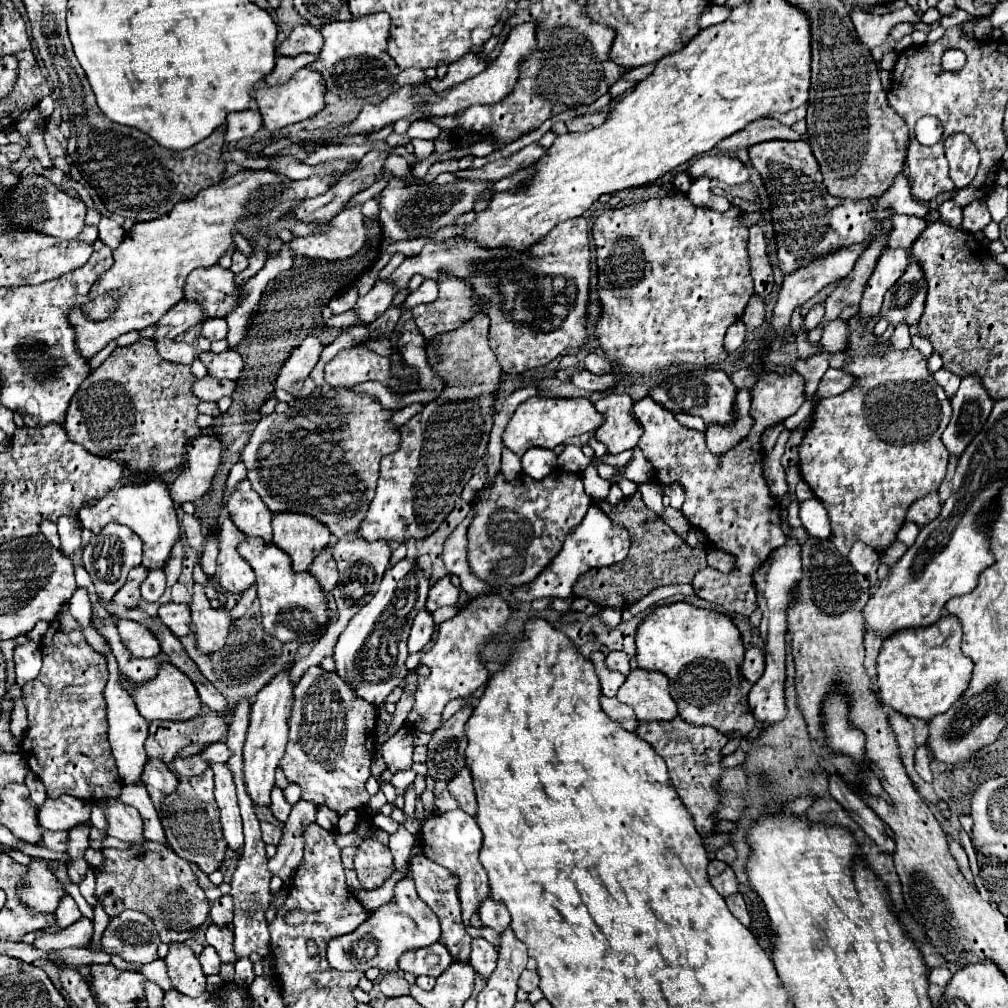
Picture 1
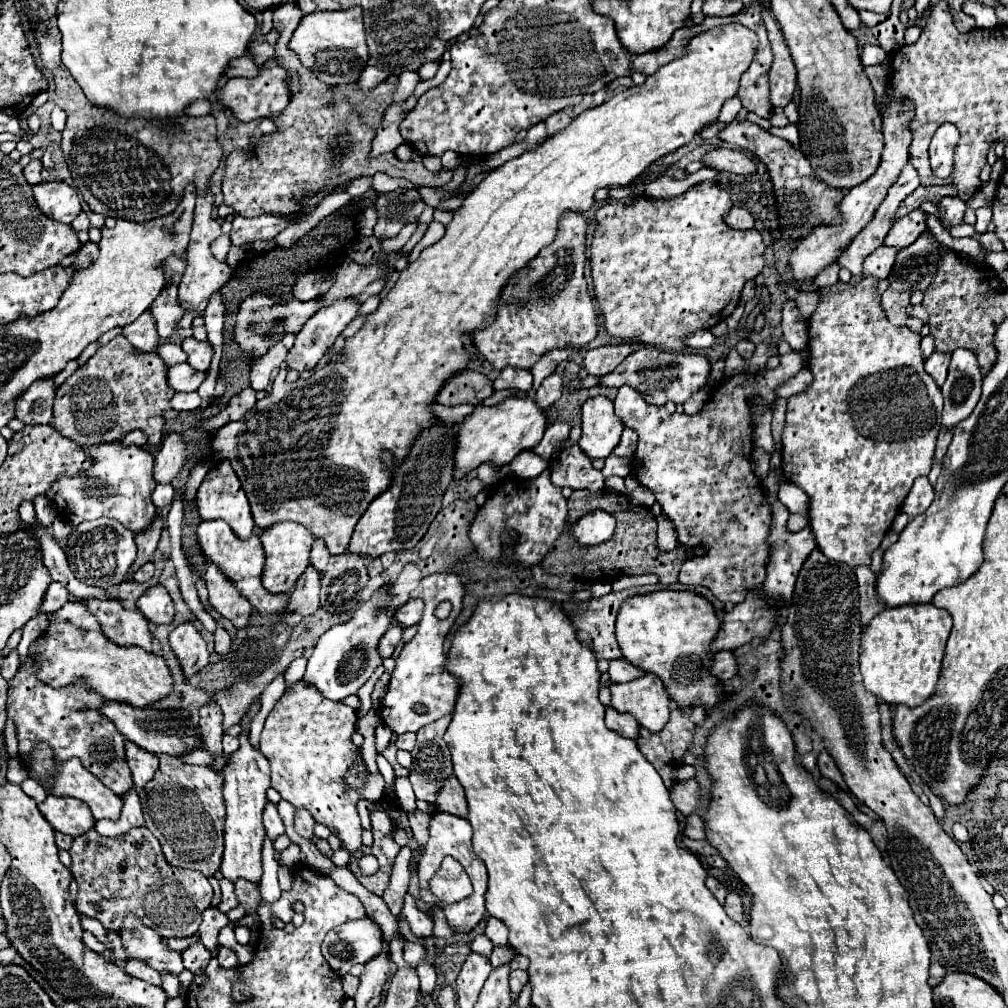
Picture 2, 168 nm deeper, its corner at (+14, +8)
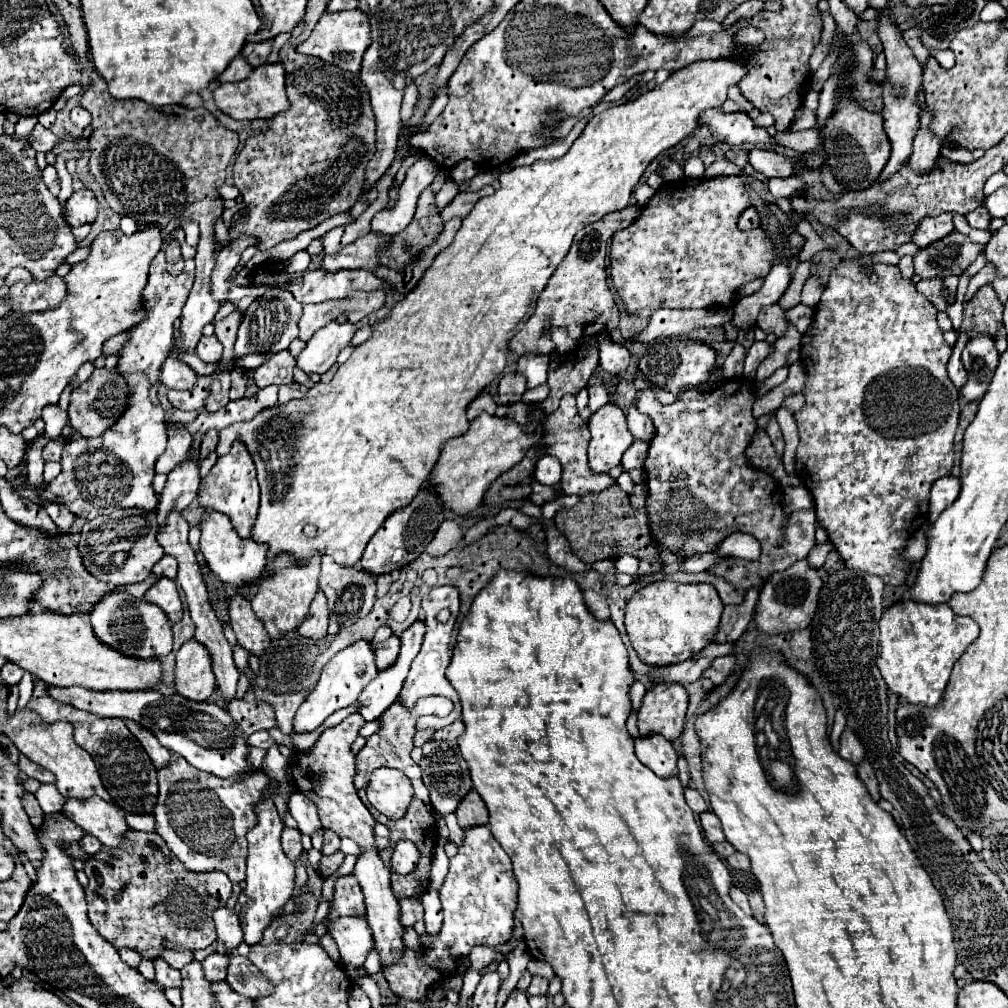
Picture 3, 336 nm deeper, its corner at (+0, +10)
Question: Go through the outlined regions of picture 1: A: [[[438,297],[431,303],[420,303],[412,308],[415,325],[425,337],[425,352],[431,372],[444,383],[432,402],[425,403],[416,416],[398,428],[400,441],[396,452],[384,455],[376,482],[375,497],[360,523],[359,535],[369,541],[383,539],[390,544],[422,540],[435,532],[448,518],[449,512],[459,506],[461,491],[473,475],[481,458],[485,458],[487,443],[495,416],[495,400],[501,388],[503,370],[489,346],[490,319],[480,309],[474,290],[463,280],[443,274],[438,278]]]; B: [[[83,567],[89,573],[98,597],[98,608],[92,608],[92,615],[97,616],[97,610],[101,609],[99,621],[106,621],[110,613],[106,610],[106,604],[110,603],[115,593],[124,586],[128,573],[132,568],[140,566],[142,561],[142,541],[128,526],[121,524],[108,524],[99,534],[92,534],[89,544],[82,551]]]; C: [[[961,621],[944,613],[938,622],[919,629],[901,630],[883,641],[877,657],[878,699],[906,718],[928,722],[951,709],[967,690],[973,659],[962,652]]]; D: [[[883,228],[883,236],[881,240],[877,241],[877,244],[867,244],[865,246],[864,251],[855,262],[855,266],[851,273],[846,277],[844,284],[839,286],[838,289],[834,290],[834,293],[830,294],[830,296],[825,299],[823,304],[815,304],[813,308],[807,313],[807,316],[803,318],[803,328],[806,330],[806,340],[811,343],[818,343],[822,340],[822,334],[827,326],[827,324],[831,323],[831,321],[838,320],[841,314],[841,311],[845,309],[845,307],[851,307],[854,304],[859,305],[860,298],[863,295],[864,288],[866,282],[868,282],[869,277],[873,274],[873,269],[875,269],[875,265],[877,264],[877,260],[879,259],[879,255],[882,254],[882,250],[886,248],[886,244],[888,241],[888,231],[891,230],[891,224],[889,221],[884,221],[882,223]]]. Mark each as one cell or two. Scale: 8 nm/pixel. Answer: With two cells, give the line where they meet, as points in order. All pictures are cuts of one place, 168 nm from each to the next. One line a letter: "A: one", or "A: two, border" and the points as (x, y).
A: two, border (480, 310), (453, 329), (438, 333), (426, 341)
B: one
C: one
D: two, border (824, 303), (824, 313), (821, 319), (817, 325), (807, 332)

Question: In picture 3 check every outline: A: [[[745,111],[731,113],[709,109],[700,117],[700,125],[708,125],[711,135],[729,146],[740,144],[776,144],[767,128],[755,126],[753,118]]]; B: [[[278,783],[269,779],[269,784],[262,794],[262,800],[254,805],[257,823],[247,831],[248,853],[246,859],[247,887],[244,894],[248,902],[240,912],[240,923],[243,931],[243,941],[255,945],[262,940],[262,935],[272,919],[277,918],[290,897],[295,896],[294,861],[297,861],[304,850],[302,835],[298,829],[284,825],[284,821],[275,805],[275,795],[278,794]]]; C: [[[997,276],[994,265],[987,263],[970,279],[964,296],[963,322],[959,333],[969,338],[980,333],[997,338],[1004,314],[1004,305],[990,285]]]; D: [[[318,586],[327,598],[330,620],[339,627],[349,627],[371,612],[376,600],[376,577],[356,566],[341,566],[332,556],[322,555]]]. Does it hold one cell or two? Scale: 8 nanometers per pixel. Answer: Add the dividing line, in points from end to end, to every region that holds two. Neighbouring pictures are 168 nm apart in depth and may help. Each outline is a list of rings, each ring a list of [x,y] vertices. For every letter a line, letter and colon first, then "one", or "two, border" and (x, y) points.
A: one
B: two, border (284, 825), (280, 834), (281, 847), (284, 853), (293, 861)
C: two, border (989, 285), (982, 285), (965, 302)
D: one

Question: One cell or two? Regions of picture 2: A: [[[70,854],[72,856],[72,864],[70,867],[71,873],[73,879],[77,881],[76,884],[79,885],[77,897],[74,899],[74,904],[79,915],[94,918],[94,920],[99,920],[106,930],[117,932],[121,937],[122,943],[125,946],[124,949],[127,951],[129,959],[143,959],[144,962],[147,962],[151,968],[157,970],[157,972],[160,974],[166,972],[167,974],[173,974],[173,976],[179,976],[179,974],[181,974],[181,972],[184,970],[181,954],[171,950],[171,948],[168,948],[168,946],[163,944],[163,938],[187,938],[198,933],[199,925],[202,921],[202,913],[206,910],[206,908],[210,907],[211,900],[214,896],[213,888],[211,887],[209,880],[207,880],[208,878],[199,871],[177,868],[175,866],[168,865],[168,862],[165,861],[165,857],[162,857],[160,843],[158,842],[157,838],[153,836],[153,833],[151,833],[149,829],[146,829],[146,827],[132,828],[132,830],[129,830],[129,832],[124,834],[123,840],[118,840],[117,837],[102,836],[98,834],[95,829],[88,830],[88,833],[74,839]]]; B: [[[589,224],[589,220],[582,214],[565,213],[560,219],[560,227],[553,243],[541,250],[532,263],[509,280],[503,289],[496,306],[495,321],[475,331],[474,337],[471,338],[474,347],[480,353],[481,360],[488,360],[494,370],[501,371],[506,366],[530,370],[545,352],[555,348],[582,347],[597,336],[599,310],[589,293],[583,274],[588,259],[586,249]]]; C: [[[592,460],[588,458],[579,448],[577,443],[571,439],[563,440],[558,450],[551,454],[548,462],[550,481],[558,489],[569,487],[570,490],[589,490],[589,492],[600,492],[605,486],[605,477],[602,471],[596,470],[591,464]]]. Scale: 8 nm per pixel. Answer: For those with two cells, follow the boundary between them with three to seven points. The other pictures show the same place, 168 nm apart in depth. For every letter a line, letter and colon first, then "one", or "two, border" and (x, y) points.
A: two, border (118, 933), (123, 919), (129, 913), (132, 913), (162, 939)
B: one
C: one

